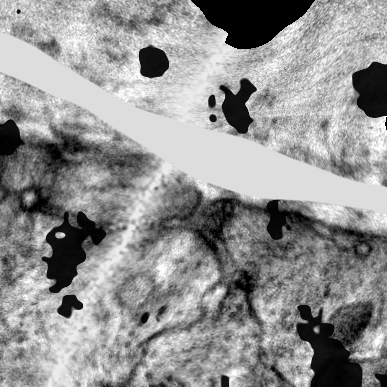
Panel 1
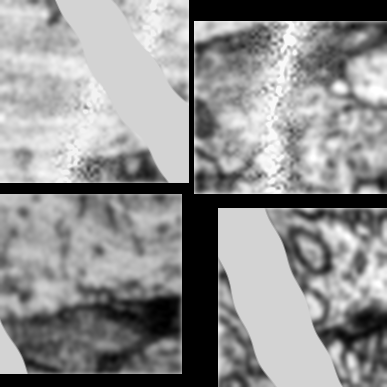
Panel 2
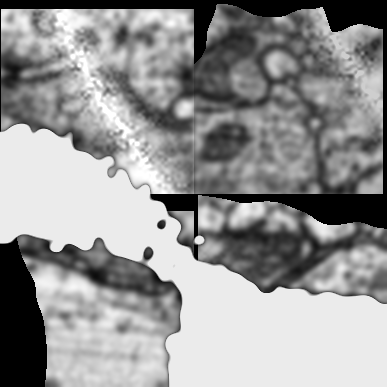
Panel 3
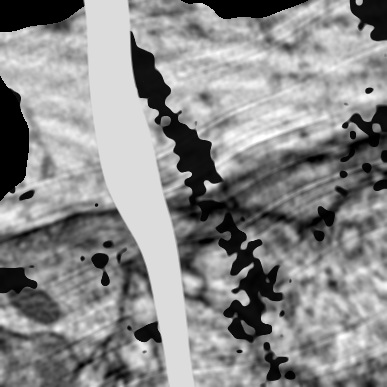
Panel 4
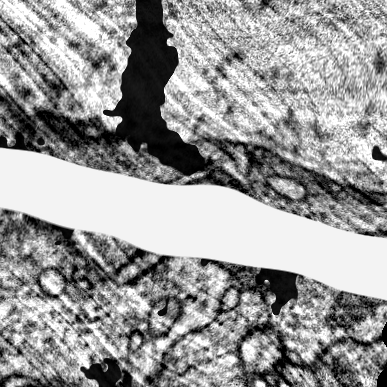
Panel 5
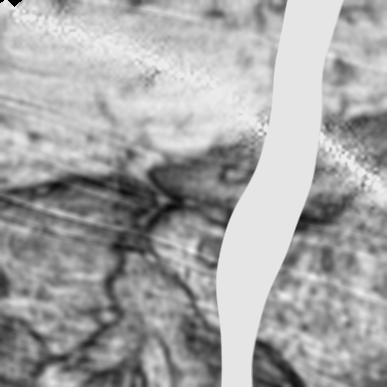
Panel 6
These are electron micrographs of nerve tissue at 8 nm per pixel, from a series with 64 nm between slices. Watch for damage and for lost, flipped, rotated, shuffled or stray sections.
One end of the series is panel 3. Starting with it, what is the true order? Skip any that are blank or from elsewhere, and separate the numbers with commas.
3, 6, 1, 4, 5, 2

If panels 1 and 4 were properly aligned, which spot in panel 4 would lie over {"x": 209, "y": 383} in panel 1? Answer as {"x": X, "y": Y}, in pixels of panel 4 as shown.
{"x": 158, "y": 353}

